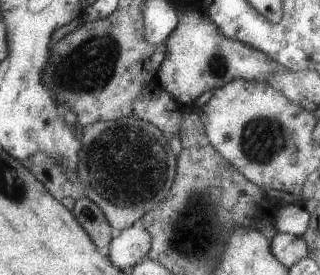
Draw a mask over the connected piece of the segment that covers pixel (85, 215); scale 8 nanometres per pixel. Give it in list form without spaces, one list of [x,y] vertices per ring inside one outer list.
[[[81,197],[72,210],[98,248],[106,251],[113,240],[113,226],[104,209],[89,197]]]

